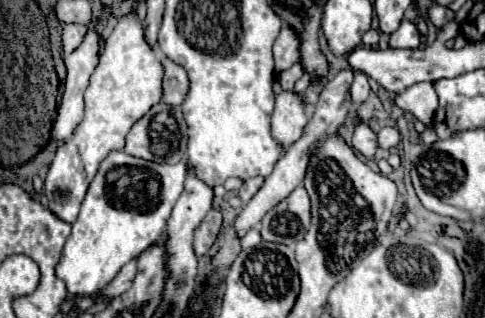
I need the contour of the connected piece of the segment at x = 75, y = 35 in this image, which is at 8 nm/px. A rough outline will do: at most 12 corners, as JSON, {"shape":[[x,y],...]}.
{"shape":[[64,25],[64,53],[78,49],[86,33],[86,25]]}

